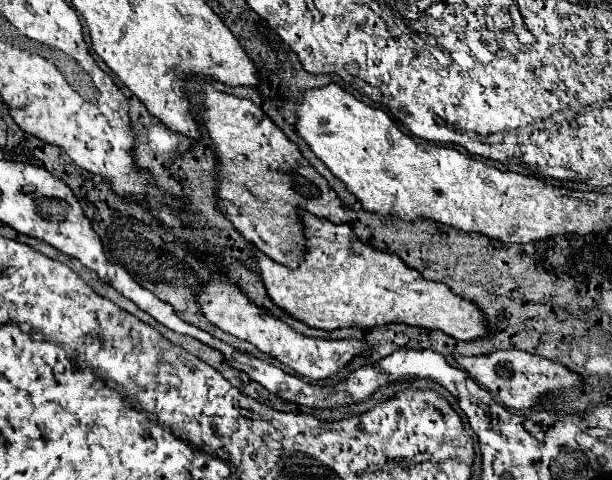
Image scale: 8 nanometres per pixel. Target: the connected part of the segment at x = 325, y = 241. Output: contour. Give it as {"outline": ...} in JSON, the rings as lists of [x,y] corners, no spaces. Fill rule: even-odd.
{"outline":[[[309,212],[301,214],[301,220],[305,224],[305,230],[315,230],[315,234],[307,232],[307,252],[303,258],[303,264],[299,270],[289,270],[271,258],[263,256],[253,244],[249,248],[257,254],[261,276],[267,288],[269,298],[283,308],[293,318],[305,322],[309,328],[321,328],[321,330],[337,330],[337,328],[349,328],[349,326],[361,326],[361,328],[373,328],[383,324],[411,324],[421,326],[429,330],[441,330],[455,340],[477,340],[487,336],[487,320],[481,308],[475,302],[463,300],[461,296],[453,294],[447,284],[441,282],[429,282],[425,280],[417,270],[409,268],[399,256],[387,254],[381,250],[375,250],[369,244],[363,244],[353,230],[347,224],[333,224],[329,220],[317,218]]]}

